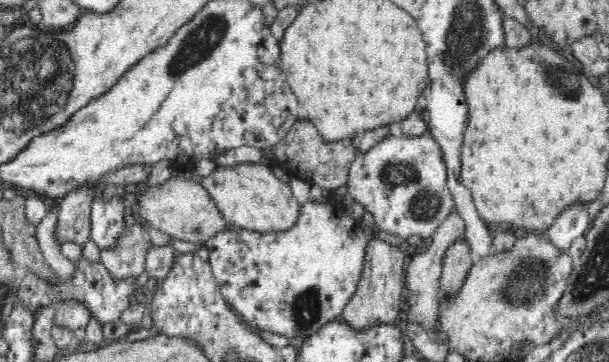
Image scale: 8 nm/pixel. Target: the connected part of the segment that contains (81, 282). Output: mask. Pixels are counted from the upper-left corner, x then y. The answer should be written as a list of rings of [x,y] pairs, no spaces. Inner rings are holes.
[[[81,255],[81,258],[74,262],[74,271],[67,279],[55,275],[52,281],[49,281],[49,278],[45,278],[44,275],[26,271],[19,282],[17,301],[24,306],[27,313],[33,316],[45,306],[58,307],[65,302],[76,302],[89,310],[90,319],[95,319],[104,325],[119,321],[120,316],[129,306],[129,300],[136,288],[135,284],[137,284],[137,277],[117,278],[103,265],[103,261],[93,261]]]

